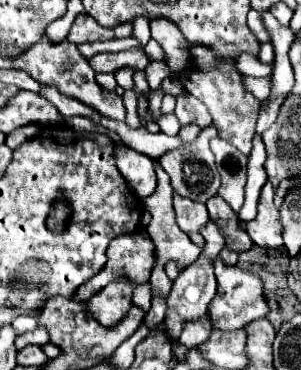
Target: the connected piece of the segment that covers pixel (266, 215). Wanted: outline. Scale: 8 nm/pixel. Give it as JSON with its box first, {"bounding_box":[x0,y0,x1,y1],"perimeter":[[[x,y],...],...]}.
{"bounding_box":[246,181,282,249],"perimeter":[[[266,181],[266,185],[262,187],[260,201],[258,201],[258,215],[254,221],[250,221],[246,225],[246,231],[248,231],[250,239],[260,247],[274,249],[274,247],[282,245],[278,209],[274,205],[274,189],[272,189],[270,181]]]}

